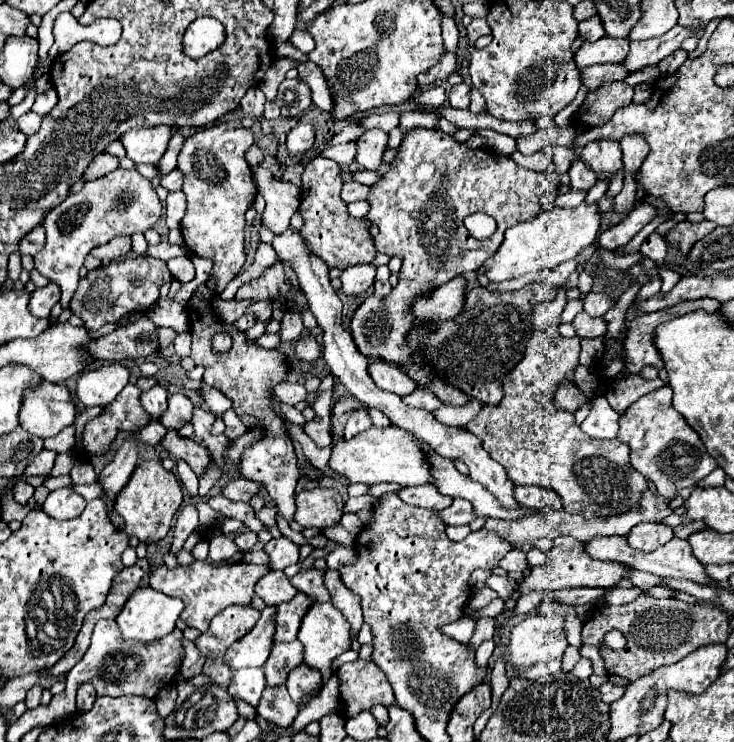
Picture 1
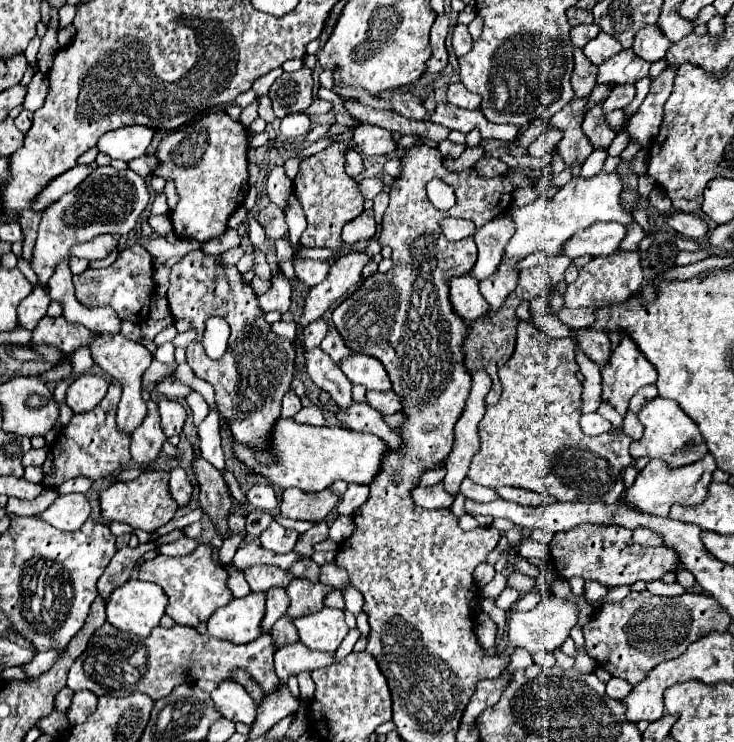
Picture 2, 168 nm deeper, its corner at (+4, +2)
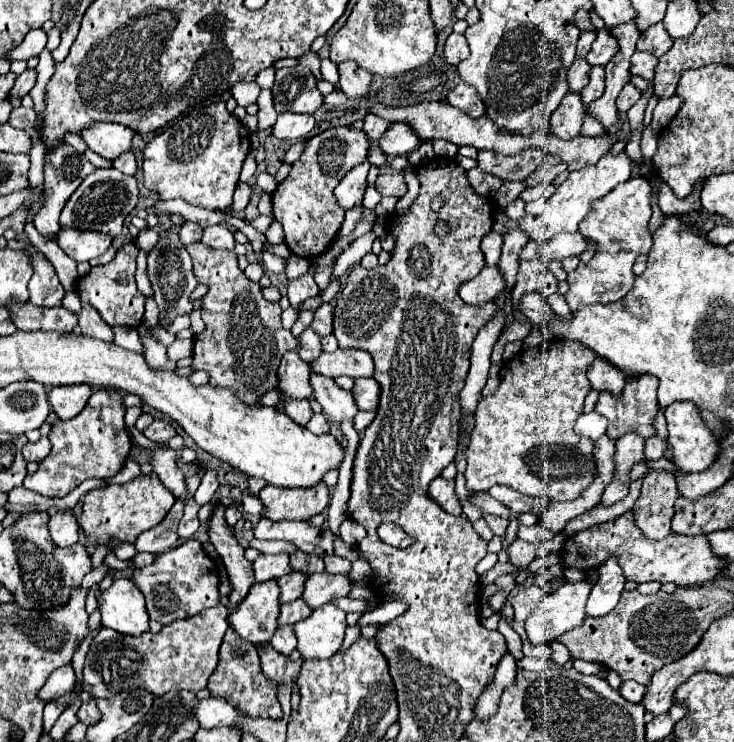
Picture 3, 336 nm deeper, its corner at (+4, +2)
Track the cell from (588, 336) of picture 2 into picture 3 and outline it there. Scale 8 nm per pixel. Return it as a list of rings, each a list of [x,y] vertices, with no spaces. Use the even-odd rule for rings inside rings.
[[[594,358],[594,362],[588,366],[588,380],[592,388],[596,390],[610,390],[612,394],[620,394],[626,378],[624,372],[618,370],[614,364],[606,362],[604,358]]]

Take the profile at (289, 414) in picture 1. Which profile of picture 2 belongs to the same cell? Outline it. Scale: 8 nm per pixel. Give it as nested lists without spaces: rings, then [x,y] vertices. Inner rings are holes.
[[[308,406],[308,408],[302,408],[296,416],[294,416],[296,422],[300,424],[310,424],[310,426],[324,426],[324,416],[322,416],[322,410],[316,408],[316,406]]]

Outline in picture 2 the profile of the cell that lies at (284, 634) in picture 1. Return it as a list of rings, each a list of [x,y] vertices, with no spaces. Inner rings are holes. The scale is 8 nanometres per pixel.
[[[294,578],[286,590],[290,596],[290,608],[286,614],[290,618],[300,618],[322,610],[324,598],[328,592],[332,592],[332,586],[322,586],[320,582],[306,582],[304,578]]]

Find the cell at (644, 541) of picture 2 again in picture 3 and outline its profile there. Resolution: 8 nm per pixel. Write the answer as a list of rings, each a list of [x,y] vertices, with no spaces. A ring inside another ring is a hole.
[[[652,472],[644,478],[640,498],[632,512],[636,526],[650,540],[664,540],[672,534],[670,518],[674,514],[674,500],[678,490],[674,486],[672,472]]]

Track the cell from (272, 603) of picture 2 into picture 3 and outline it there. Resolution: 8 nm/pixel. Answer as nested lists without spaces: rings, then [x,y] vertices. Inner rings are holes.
[[[298,572],[286,574],[286,578],[278,578],[280,604],[292,602],[302,596],[302,580],[306,580],[306,574],[298,574]]]

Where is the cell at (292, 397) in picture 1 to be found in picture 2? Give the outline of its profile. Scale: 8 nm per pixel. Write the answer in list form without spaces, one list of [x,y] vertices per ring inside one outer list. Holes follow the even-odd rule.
[[[288,390],[286,396],[284,396],[284,400],[282,400],[282,416],[284,418],[292,418],[300,408],[302,408],[300,398],[292,390]]]

